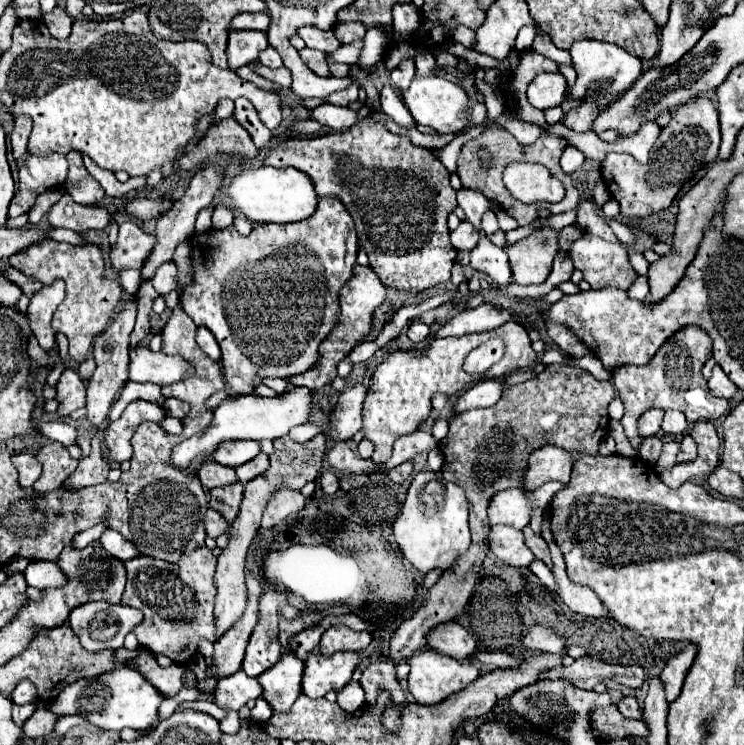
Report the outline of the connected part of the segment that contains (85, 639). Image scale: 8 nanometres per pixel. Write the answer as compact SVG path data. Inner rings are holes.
M88 602L82 604L78 608L72 610L72 614L68 616L68 624L74 630L74 634L78 634L82 646L90 652L98 652L98 650L118 650L124 644L124 638L128 632L134 630L134 626L138 626L142 622L144 614L138 608L130 608L130 606L122 606L122 604L108 604L108 602Z

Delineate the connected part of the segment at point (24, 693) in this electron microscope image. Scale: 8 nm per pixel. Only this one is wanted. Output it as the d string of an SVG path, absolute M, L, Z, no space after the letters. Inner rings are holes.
M22 680L22 682L16 686L16 690L12 692L12 702L14 702L14 704L28 704L28 702L32 702L36 696L38 696L38 694L36 694L36 686L34 686L30 680Z

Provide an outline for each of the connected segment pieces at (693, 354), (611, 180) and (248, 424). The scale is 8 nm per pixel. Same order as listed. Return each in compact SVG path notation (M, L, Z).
M684 326L676 334L672 334L654 354L654 358L644 366L620 366L612 374L614 388L618 390L620 400L624 402L624 416L622 426L626 436L630 438L632 446L638 450L642 438L638 434L638 418L650 408L662 410L682 410L690 424L698 420L718 420L728 412L728 402L724 398L716 398L710 394L706 380L700 374L704 362L712 356L712 338L706 330L698 326Z
M696 98L672 112L670 124L662 128L656 144L650 150L648 164L638 164L638 160L630 154L610 152L602 162L600 174L612 198L618 200L620 212L630 220L640 220L654 212L666 210L688 180L692 180L700 170L708 170L716 162L718 148L718 112L708 98Z
M294 388L278 398L262 398L256 394L244 396L244 398L226 398L216 410L214 410L214 418L210 422L210 426L202 432L196 434L180 444L174 446L172 450L172 458L170 462L174 466L178 466L180 470L188 470L190 462L196 458L212 458L214 450L228 440L274 440L274 438L282 438L284 434L288 434L288 430L292 426L304 424L308 422L308 410L310 410L310 390L308 388Z

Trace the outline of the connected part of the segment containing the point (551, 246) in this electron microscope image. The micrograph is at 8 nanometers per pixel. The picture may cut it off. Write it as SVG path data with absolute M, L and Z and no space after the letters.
M542 228L532 236L520 240L510 252L512 280L516 284L542 284L550 270L552 260L558 254L558 232Z

